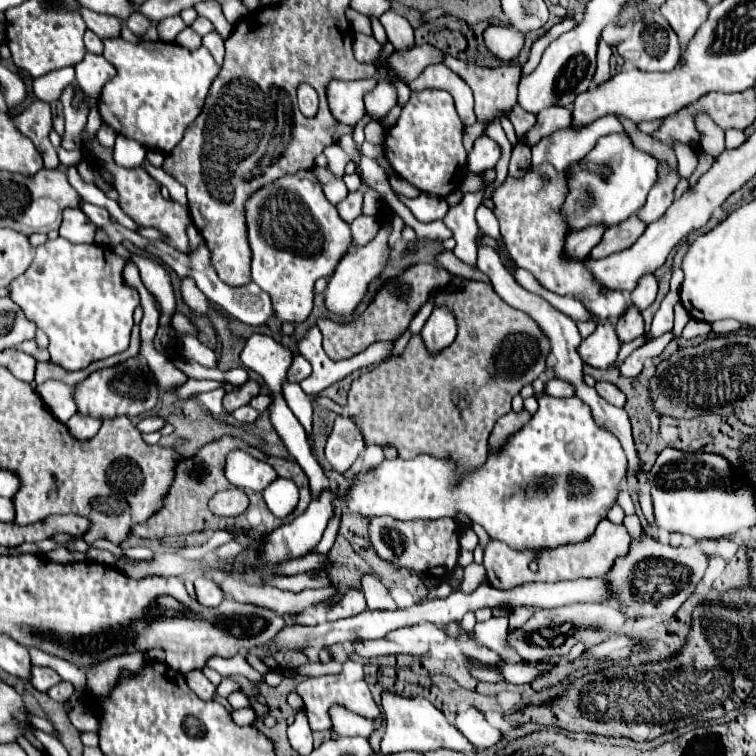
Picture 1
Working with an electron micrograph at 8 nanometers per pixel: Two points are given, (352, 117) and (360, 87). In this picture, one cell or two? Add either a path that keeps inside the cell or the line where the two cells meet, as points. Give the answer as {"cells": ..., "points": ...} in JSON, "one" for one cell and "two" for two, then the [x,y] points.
{"cells":"one","points":[[352,102]]}

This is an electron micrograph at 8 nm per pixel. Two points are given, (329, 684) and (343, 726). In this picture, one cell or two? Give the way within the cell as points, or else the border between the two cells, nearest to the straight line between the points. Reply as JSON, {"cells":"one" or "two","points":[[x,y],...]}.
{"cells":"two","points":[[333,730],[329,710],[334,705],[343,705],[345,708],[350,709],[351,712],[370,719],[375,719],[382,714]]}

